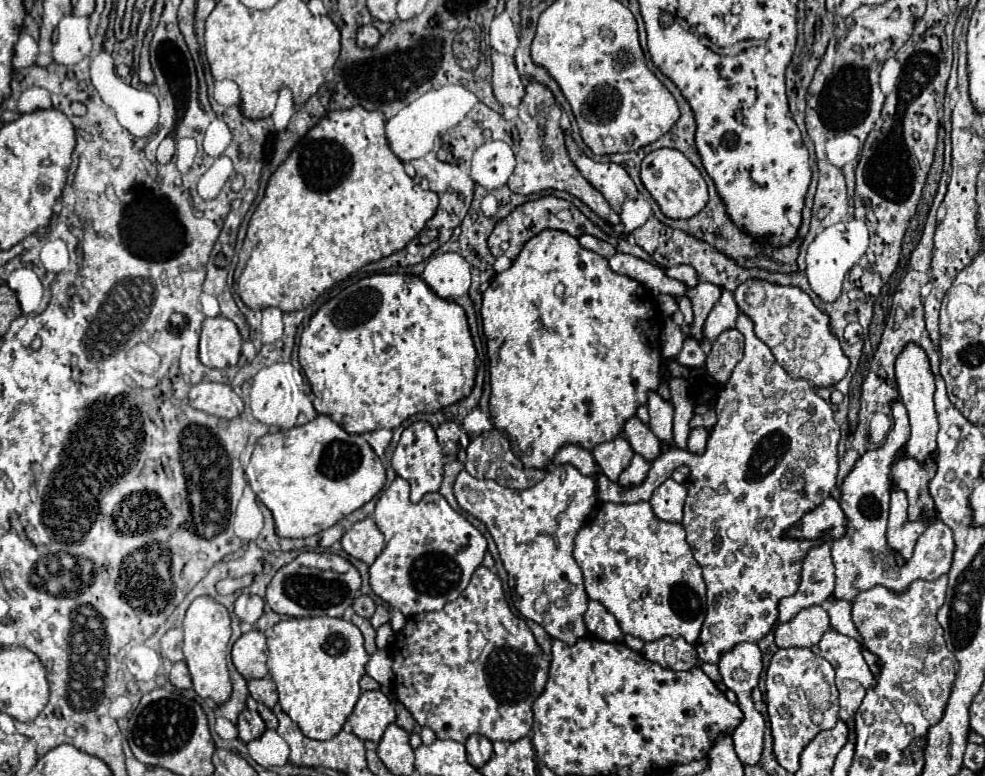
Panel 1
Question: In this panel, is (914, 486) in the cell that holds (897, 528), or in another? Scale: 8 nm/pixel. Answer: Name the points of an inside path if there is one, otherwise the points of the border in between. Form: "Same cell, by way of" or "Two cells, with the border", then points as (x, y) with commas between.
Two cells, with the border (892, 485), (896, 489), (906, 492), (909, 503), (907, 516), (912, 521), (915, 521), (925, 515), (929, 522)

